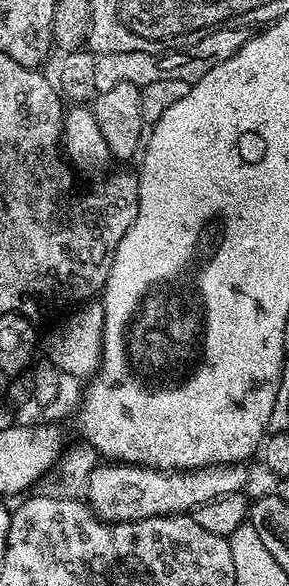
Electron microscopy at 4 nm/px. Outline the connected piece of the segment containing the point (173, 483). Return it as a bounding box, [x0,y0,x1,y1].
[86,463,247,521]

